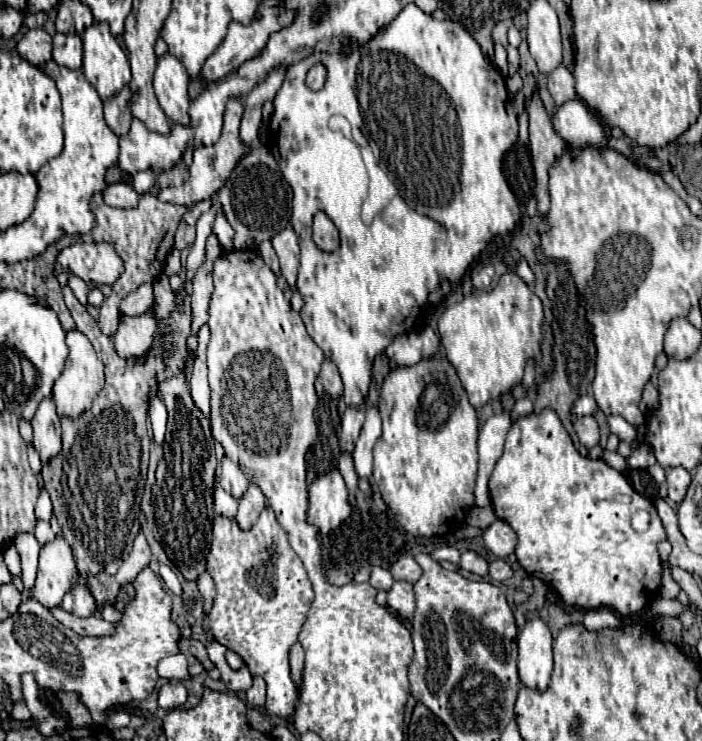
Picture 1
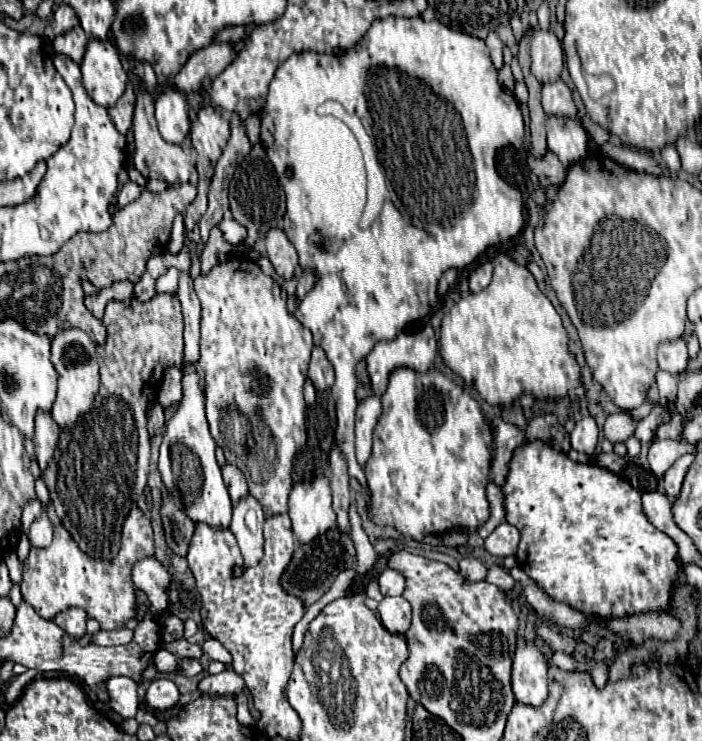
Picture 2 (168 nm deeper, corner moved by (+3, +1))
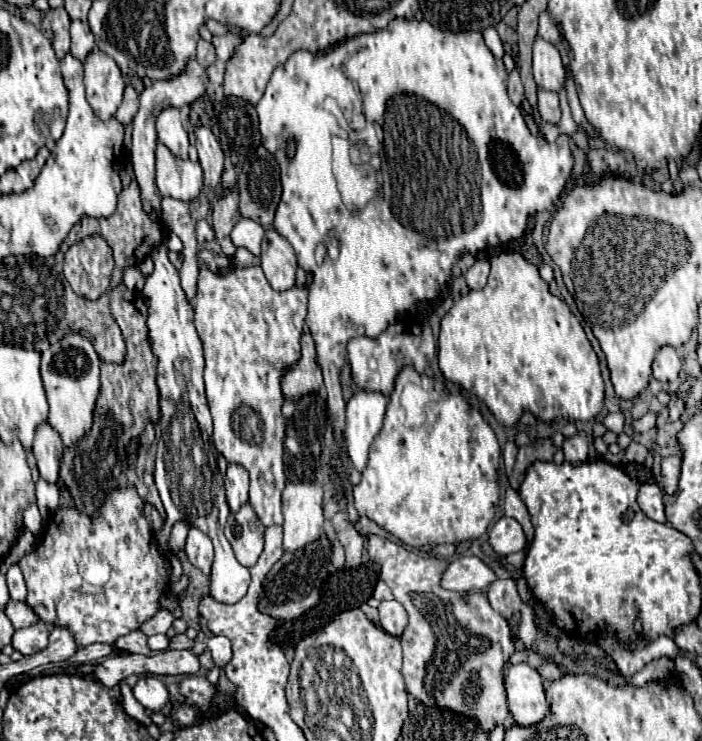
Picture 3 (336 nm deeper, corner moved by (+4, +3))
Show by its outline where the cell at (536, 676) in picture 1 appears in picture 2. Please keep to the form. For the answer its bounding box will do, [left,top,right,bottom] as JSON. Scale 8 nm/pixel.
[512,644,548,706]

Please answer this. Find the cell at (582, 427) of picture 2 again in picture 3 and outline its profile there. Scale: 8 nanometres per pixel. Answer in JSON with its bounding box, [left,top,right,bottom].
[563,432,589,464]

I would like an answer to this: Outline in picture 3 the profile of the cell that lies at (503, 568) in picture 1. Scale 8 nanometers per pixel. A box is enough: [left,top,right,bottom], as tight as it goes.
[487,578,521,618]

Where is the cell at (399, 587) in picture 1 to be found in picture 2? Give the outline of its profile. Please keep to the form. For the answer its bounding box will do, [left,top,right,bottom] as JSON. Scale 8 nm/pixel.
[378,596,410,634]

